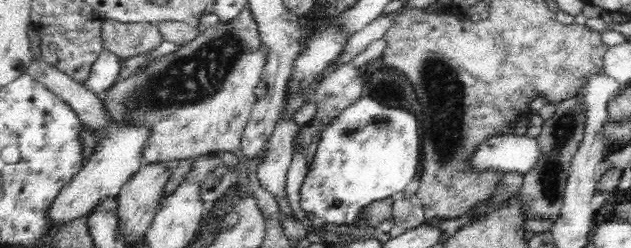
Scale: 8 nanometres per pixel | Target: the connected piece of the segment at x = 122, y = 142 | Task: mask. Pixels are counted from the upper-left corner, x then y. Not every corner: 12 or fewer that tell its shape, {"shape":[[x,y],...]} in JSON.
{"shape":[[42,57],[26,71],[96,137],[49,208],[63,225],[117,199],[151,126],[117,124],[101,96]]}

